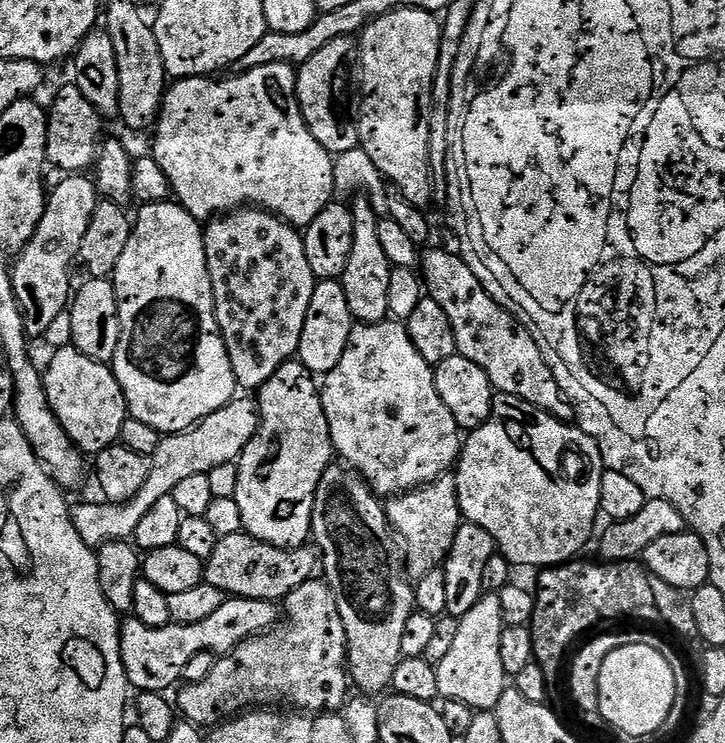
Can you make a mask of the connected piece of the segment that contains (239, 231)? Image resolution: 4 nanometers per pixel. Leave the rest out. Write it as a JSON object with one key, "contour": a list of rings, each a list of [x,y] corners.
{"contour":[[[245,206],[207,221],[204,245],[206,266],[214,290],[216,321],[224,336],[234,378],[241,389],[259,390],[300,350],[302,326],[306,326],[306,310],[310,310],[310,298],[318,283],[316,275],[310,270],[310,262],[306,262],[304,237],[279,216],[273,216],[263,208]]]}

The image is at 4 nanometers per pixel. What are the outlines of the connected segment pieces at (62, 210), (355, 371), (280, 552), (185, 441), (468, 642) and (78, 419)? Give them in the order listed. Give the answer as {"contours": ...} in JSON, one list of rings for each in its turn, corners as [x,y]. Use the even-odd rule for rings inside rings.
{"contours":[[[[68,174],[60,178],[56,189],[47,193],[42,222],[38,222],[34,238],[30,238],[28,245],[20,249],[11,265],[14,298],[30,338],[42,338],[47,328],[54,323],[54,318],[70,307],[70,297],[74,292],[72,263],[77,263],[97,203],[95,179],[84,174]]],[[[389,318],[377,324],[353,323],[350,342],[346,342],[346,354],[342,354],[338,366],[334,366],[334,370],[330,370],[323,377],[320,397],[326,414],[326,422],[330,426],[330,438],[335,455],[352,471],[358,473],[365,484],[381,498],[403,496],[404,493],[410,492],[414,488],[429,484],[431,480],[437,480],[439,476],[445,475],[459,461],[462,430],[454,422],[454,414],[450,414],[450,410],[446,410],[446,402],[442,402],[442,398],[438,398],[438,390],[434,386],[433,365],[428,364],[426,358],[422,358],[422,354],[418,354],[418,350],[414,350],[414,342],[410,342],[407,327],[399,320]]],[[[246,531],[220,537],[214,554],[204,566],[204,584],[217,588],[229,597],[250,598],[251,600],[271,600],[283,602],[291,592],[313,579],[318,568],[318,556],[311,547],[279,548],[270,546]]],[[[233,398],[222,410],[202,418],[192,428],[185,432],[174,432],[165,435],[161,439],[158,450],[150,457],[152,469],[142,485],[142,490],[133,500],[127,500],[121,504],[111,502],[99,502],[100,504],[76,504],[71,505],[72,521],[78,534],[94,550],[99,550],[110,542],[119,540],[131,541],[135,537],[138,525],[142,517],[157,504],[157,502],[170,496],[174,486],[178,486],[185,478],[191,478],[193,474],[208,474],[214,470],[214,466],[223,464],[236,464],[240,459],[242,450],[254,438],[254,434],[260,425],[260,409],[257,401],[240,400]]],[[[485,594],[481,596],[480,601],[471,607],[470,614],[459,617],[459,622],[458,634],[450,646],[450,654],[446,654],[446,658],[442,658],[442,662],[436,665],[440,696],[444,700],[462,702],[474,710],[495,709],[506,687],[506,677],[502,670],[502,657],[498,654],[498,645],[502,643],[502,630],[505,628],[502,606],[498,606],[498,595]]],[[[71,346],[55,349],[48,360],[48,369],[43,369],[42,375],[46,386],[46,398],[50,398],[50,406],[62,422],[66,434],[75,442],[77,448],[85,454],[95,454],[111,448],[122,434],[122,426],[128,421],[128,403],[124,397],[122,386],[118,386],[118,378],[111,367],[102,362],[94,362],[94,358],[86,358],[77,348]]]]}

